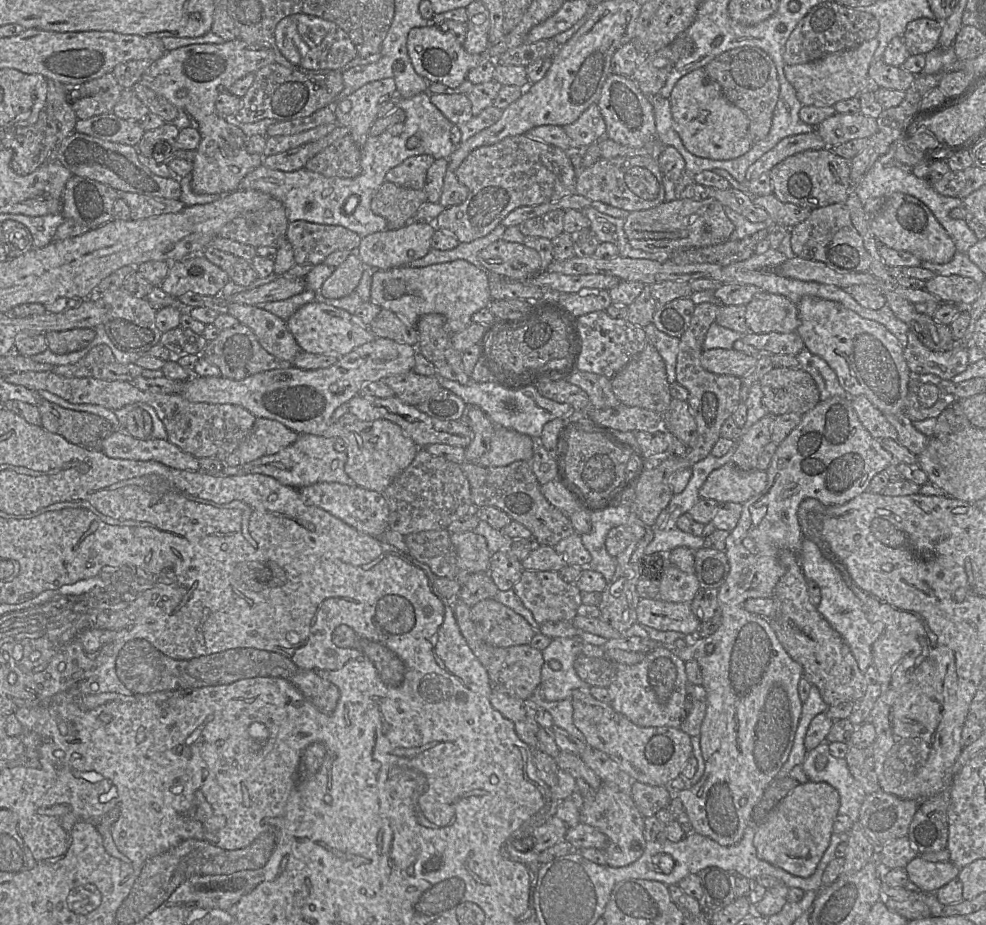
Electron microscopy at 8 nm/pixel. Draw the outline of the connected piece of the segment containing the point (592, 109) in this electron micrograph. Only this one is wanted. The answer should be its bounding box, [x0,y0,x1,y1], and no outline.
[563,103,606,151]

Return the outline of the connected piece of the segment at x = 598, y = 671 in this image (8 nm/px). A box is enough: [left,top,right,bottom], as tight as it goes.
[574,654,619,688]

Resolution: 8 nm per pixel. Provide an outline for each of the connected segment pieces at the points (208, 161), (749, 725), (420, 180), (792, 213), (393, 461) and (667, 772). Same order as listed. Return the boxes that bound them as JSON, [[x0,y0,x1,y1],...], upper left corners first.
[[140,39,275,193],[672,396,894,846],[385,154,435,189],[751,193,812,229],[322,419,419,492],[571,688,693,786]]

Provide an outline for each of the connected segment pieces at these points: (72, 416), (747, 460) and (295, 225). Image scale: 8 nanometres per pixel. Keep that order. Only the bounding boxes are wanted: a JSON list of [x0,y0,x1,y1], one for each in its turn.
[[40,399,115,451],[731,414,774,470],[286,220,360,264]]

